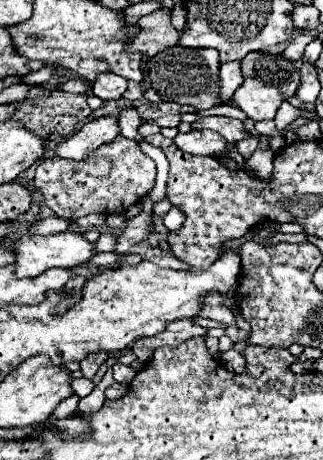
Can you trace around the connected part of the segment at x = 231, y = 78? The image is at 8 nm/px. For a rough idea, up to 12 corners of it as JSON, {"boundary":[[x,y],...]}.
{"boundary":[[242,63],[220,67],[222,99],[228,99],[244,81]]}

